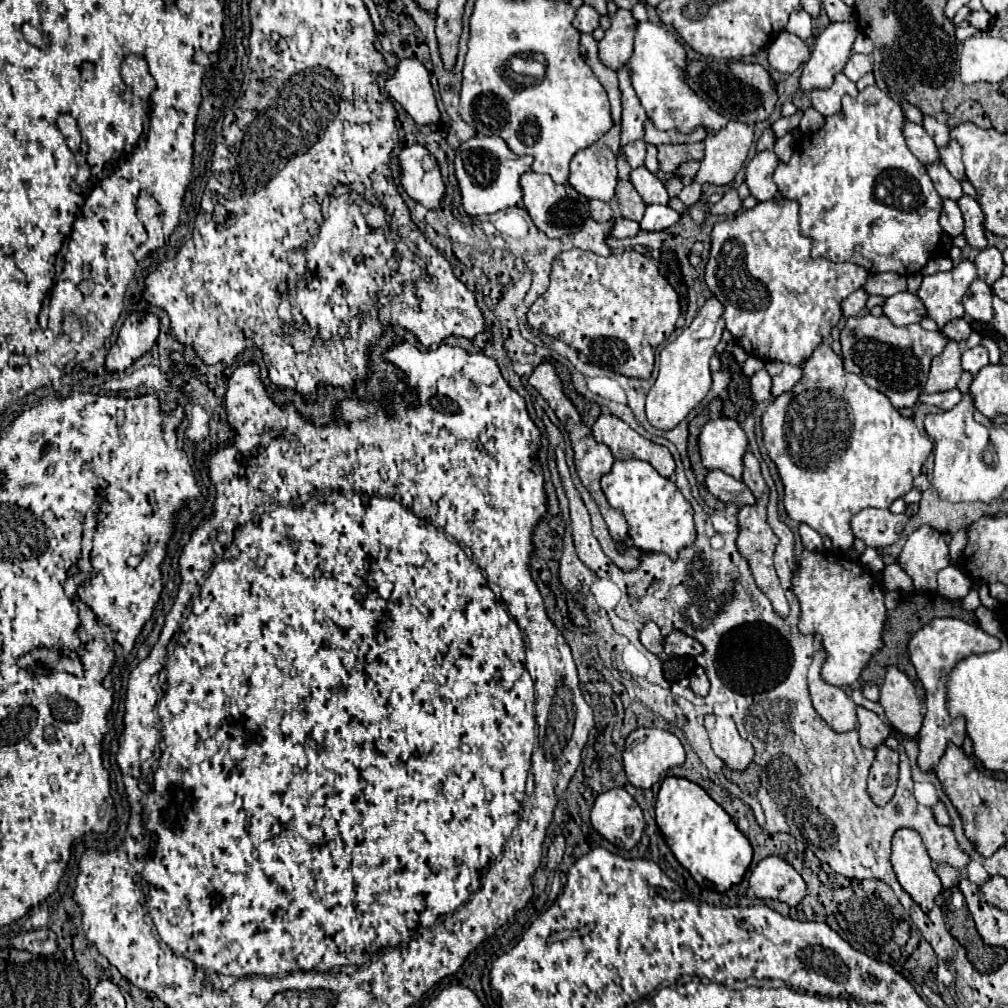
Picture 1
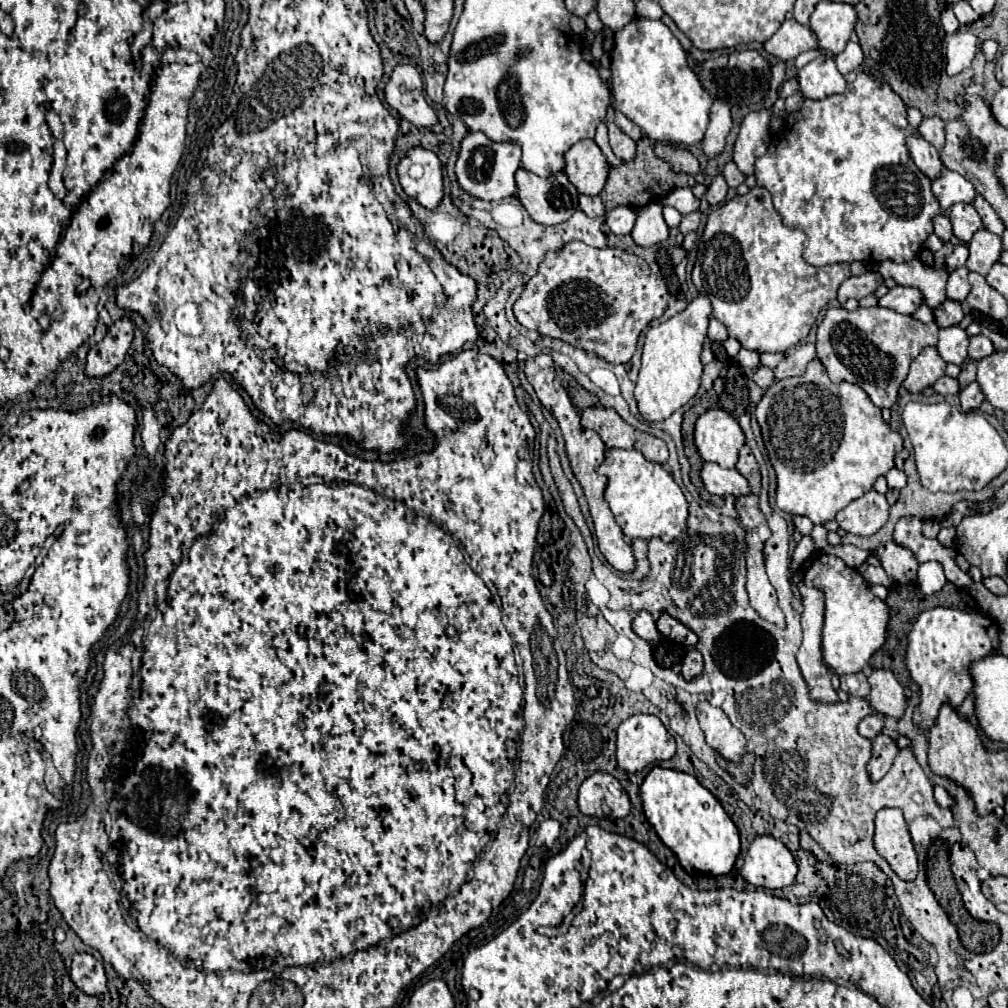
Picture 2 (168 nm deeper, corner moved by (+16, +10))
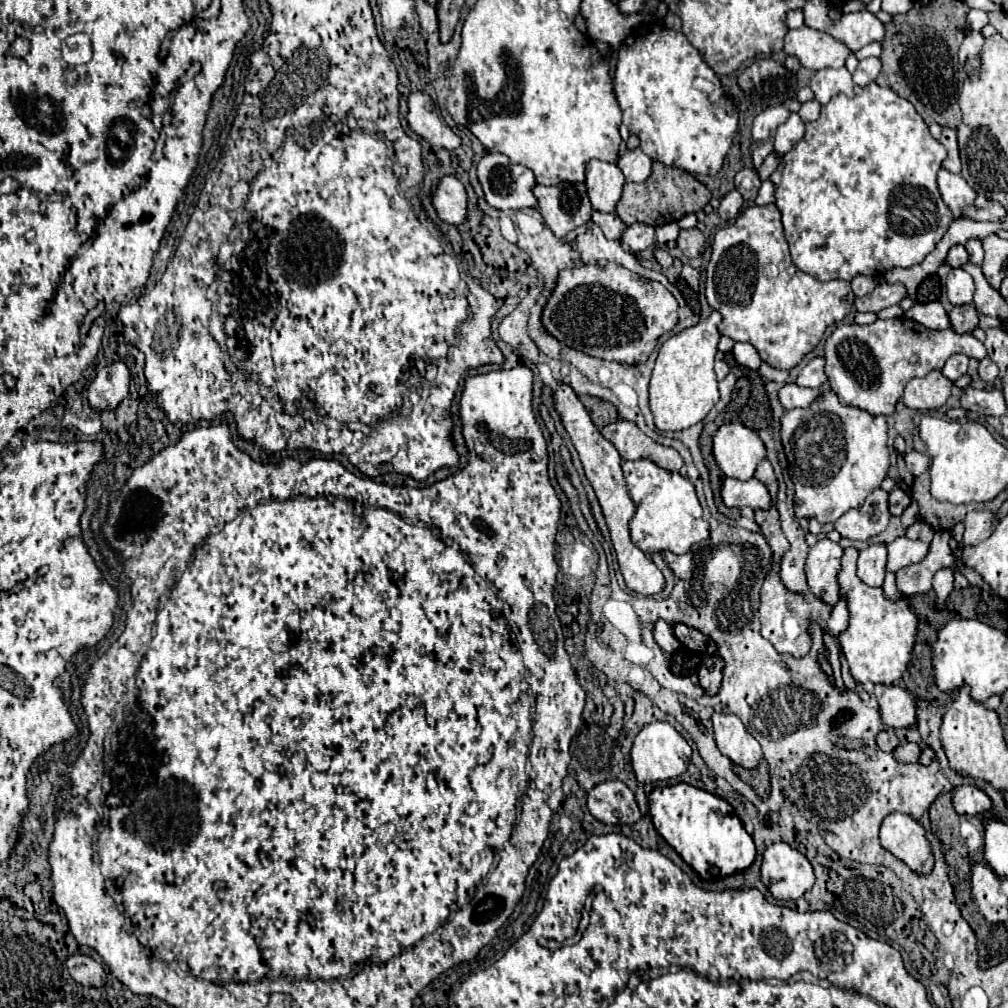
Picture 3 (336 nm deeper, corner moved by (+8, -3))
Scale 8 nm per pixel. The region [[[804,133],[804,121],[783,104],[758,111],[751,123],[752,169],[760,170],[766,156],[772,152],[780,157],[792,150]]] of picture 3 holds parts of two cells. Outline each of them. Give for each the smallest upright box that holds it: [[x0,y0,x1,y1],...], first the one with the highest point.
[[751,104,791,171],[774,113,805,157]]

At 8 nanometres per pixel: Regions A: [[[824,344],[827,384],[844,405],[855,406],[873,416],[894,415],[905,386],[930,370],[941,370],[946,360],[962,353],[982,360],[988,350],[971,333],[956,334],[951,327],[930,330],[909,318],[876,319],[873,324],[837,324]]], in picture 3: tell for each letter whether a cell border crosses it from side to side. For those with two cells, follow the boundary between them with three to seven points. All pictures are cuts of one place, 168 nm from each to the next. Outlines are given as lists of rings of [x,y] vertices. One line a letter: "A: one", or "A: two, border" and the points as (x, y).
A: one

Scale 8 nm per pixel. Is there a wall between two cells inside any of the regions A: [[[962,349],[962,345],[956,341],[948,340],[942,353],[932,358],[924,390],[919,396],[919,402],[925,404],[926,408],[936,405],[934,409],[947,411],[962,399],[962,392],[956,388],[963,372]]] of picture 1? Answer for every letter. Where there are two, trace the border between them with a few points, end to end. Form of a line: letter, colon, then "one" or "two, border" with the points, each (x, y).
A: two, border (955, 388), (931, 393), (923, 391)

